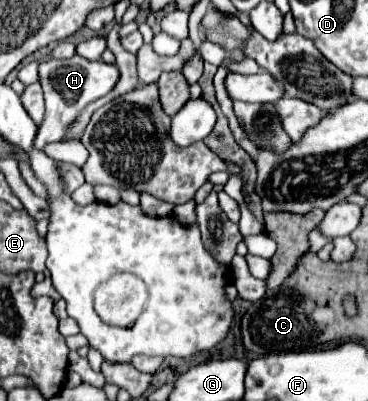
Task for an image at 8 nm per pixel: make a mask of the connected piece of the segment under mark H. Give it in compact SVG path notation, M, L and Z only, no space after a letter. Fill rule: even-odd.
M75 54L67 60L43 60L39 62L39 82L45 96L45 118L39 126L39 134L35 144L43 148L49 142L59 142L67 134L67 126L79 116L79 112L93 100L105 96L115 82L119 80L119 70L113 64L105 64L101 60L89 62Z

